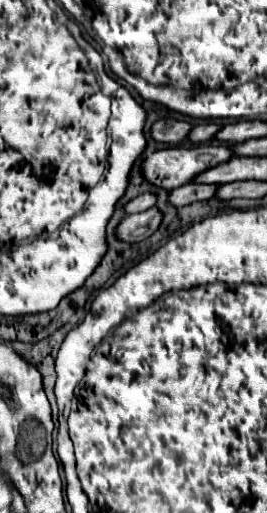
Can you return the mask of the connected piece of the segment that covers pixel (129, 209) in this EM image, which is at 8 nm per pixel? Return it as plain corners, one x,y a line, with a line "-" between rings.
141,194
141,196
133,198
133,200
129,200
127,204
123,204
123,210
125,210
125,216
129,216
129,214
143,212
143,210
147,210
151,206
155,206
155,196
153,194

